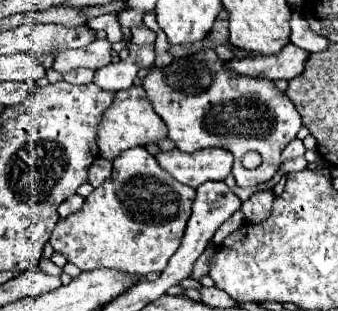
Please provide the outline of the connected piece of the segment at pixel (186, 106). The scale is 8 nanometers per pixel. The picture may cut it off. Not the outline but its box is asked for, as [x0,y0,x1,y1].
[142,50,302,188]

